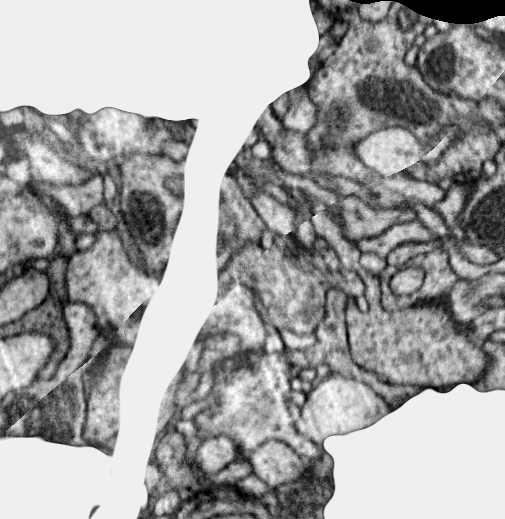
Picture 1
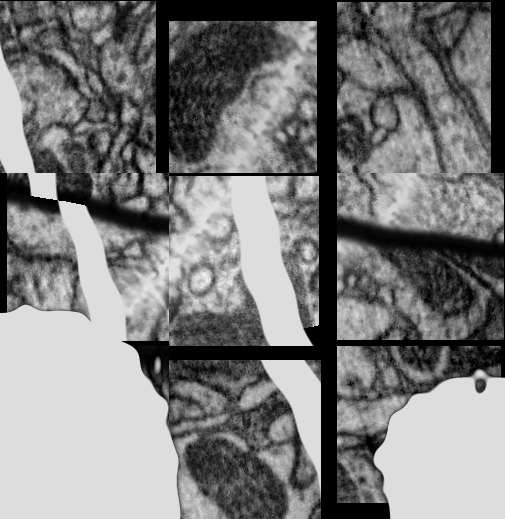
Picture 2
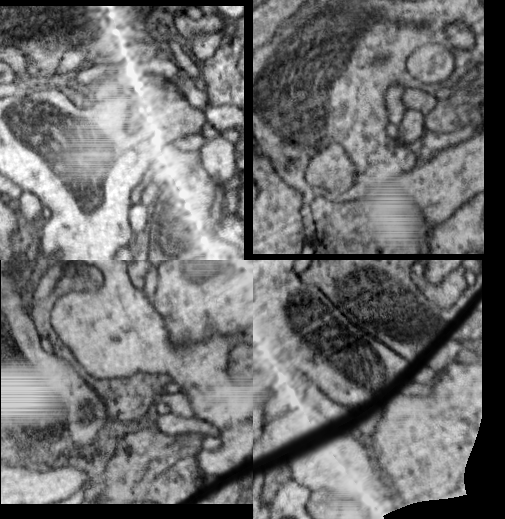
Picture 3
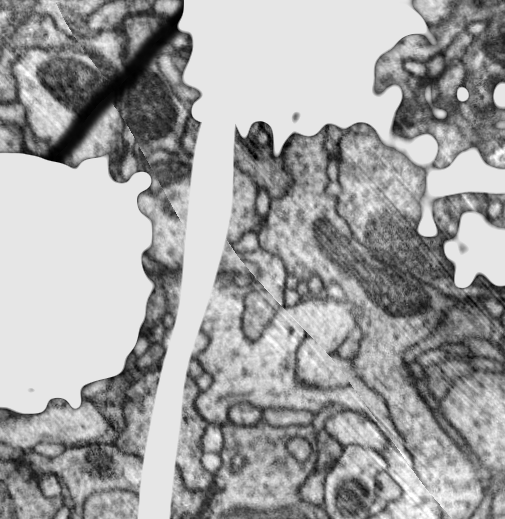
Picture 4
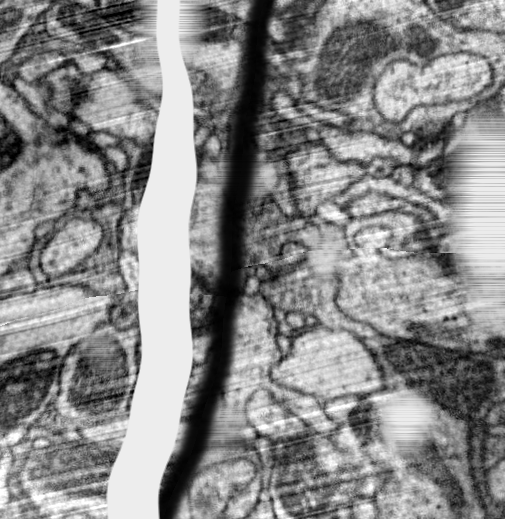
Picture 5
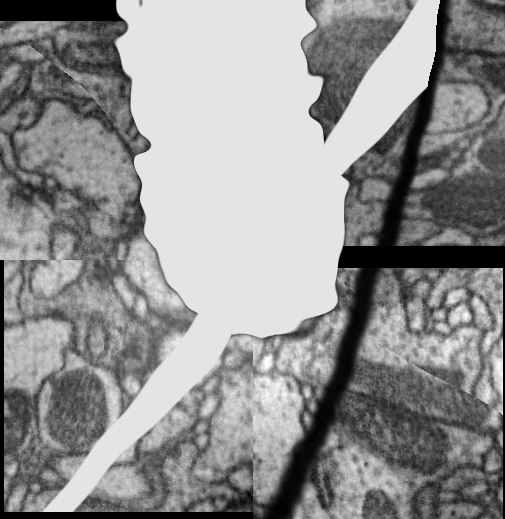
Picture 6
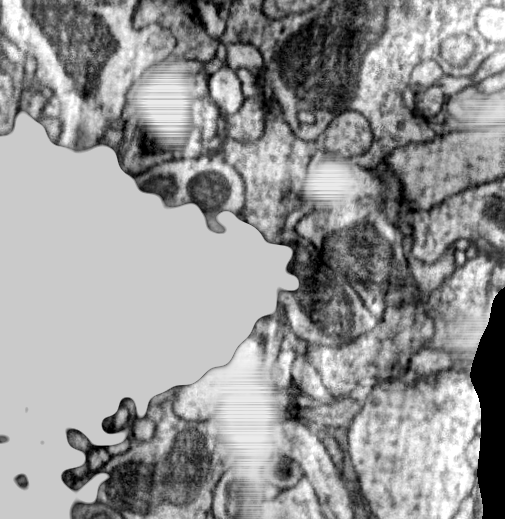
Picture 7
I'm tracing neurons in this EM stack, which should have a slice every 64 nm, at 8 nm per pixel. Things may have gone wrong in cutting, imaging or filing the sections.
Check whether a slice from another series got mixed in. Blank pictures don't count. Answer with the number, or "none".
none

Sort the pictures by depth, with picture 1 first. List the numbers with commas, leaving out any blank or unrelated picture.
1, 5, 6, 4, 2, 3, 7

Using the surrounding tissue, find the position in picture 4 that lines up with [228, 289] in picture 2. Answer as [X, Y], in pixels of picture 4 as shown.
[263, 473]

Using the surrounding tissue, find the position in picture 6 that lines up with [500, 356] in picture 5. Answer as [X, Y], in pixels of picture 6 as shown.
[462, 416]

